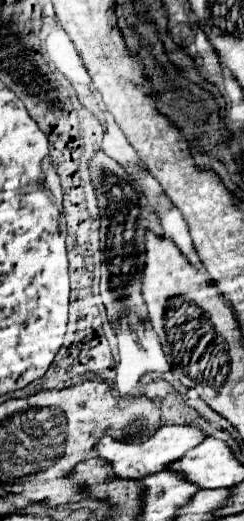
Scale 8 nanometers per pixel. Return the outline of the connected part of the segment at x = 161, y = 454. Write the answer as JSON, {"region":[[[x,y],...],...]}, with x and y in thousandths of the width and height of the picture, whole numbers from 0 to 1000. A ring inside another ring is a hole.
{"region":[[[660,818],[611,845],[594,845],[578,852],[488,848],[488,845],[471,845],[455,837],[422,837],[389,852],[389,868],[398,868],[398,879],[406,883],[422,883],[430,891],[447,891],[463,898],[463,910],[480,917],[561,921],[561,917],[586,917],[602,910],[627,910],[627,906],[668,902],[709,879],[750,875],[766,864],[799,860],[832,845],[840,845],[832,829],[816,821],[799,821],[799,818]]]}

